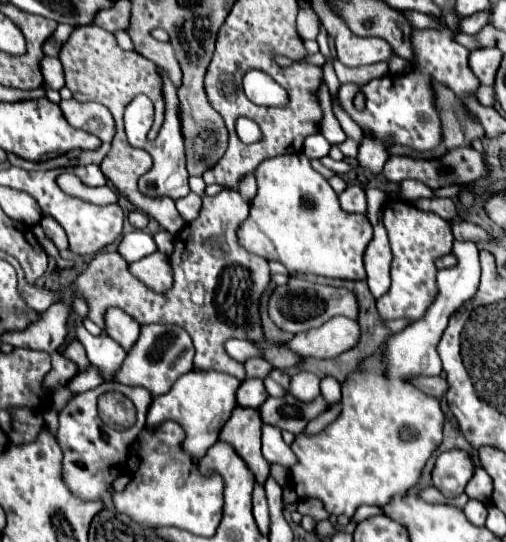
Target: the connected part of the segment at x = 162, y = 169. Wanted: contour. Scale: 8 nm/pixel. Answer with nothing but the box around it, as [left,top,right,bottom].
[138,69,190,199]

